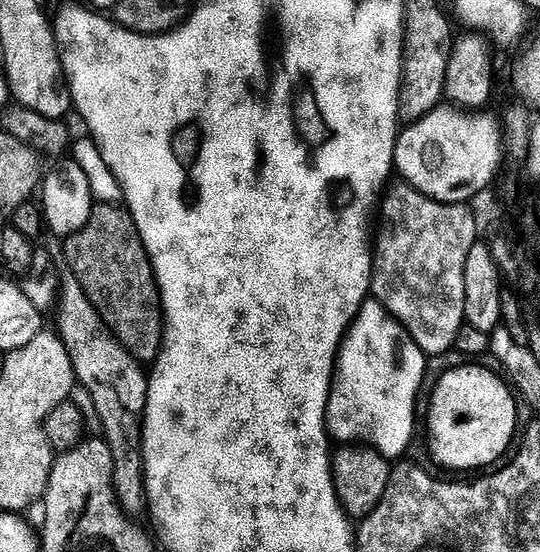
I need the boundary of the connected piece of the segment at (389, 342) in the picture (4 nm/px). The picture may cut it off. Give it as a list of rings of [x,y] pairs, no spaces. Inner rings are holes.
[[[366,300],[341,344],[335,369],[343,376],[345,368],[359,368],[353,370],[359,372],[363,384],[363,392],[357,396],[381,396],[383,400],[329,400],[325,428],[330,439],[341,442],[337,444],[364,444],[390,460],[404,459],[417,430],[417,397],[425,382],[425,362],[427,355],[387,307],[382,302]]]

